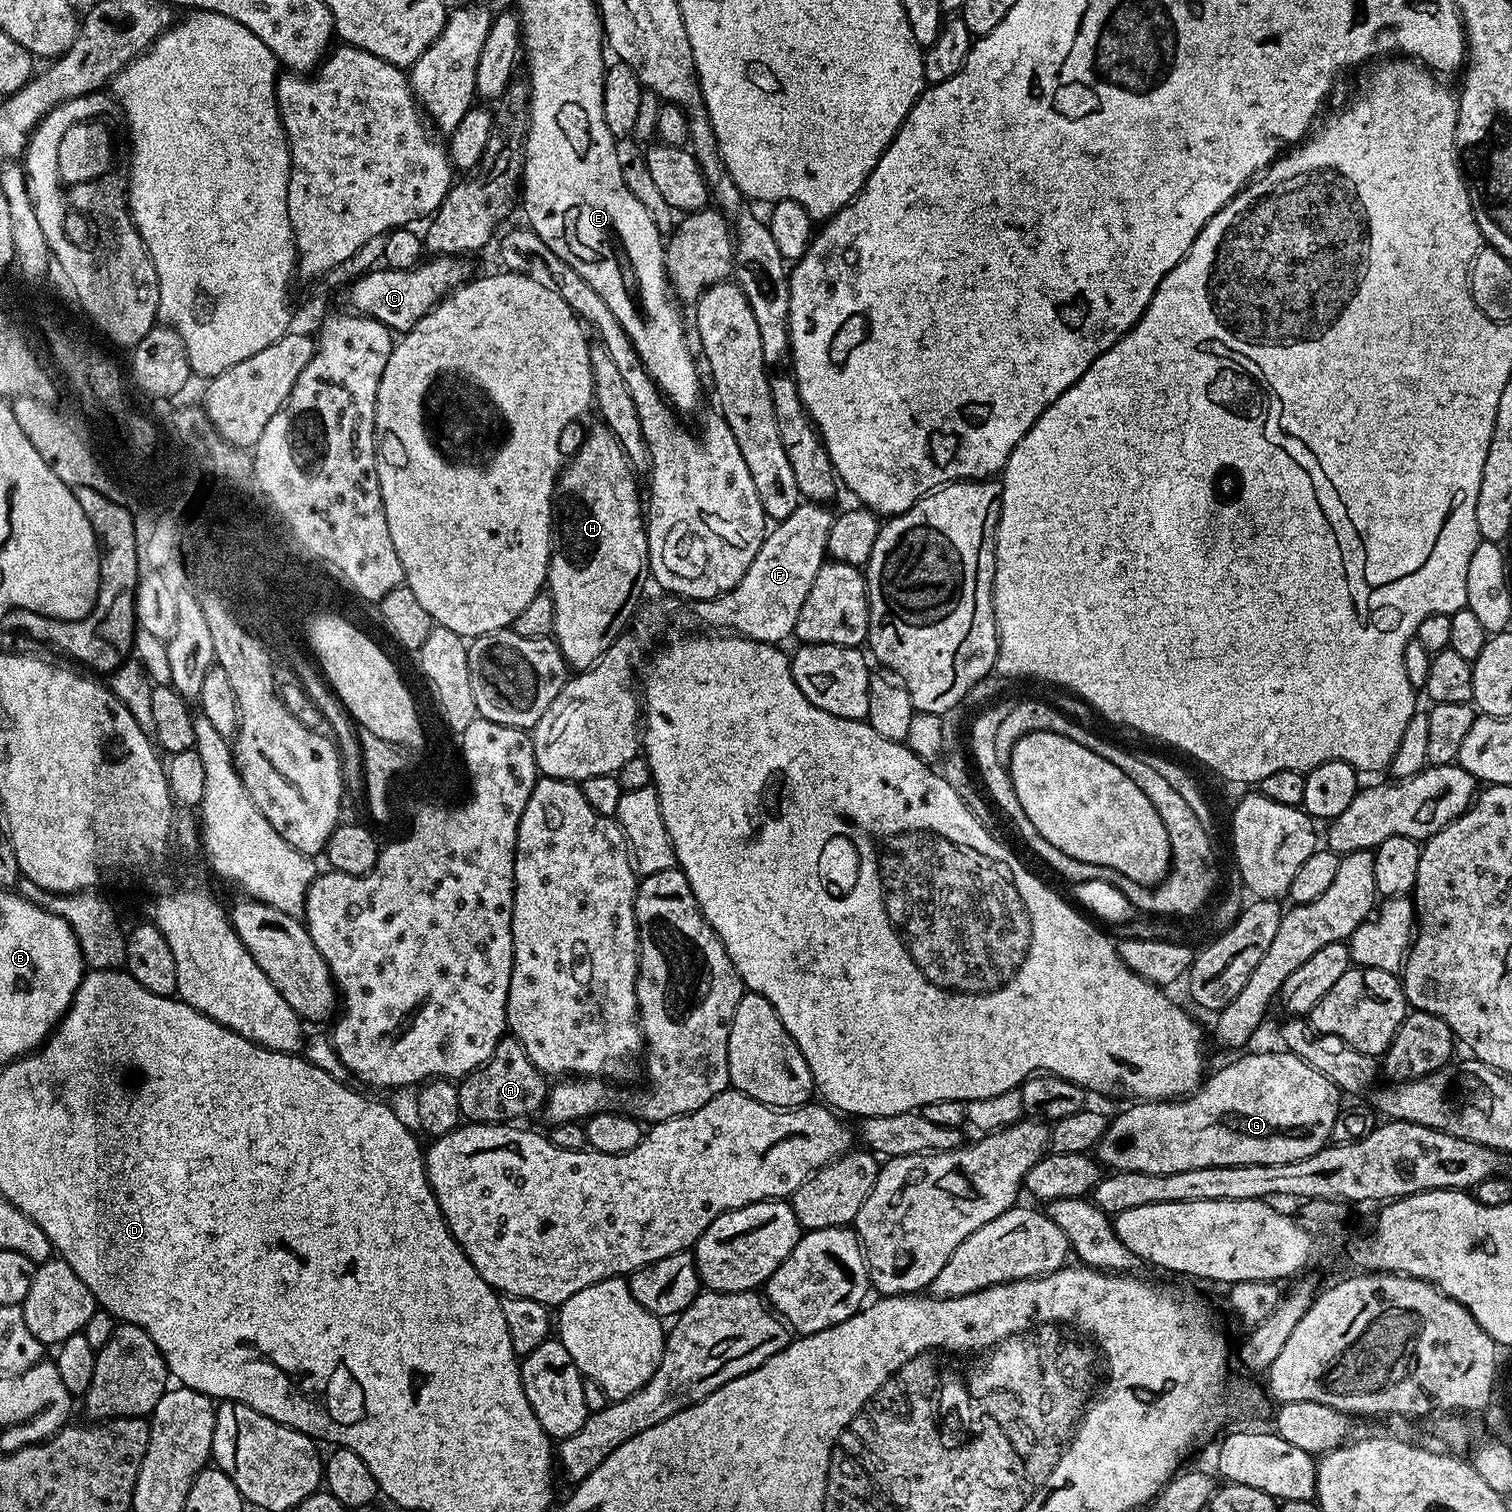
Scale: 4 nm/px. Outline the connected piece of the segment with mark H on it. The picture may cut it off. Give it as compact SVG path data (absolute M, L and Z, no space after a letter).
M597 426L581 442L580 449L577 450L576 457L572 460L572 465L568 469L566 468L559 473L556 487L552 493L552 553L550 554L550 562L548 563L546 591L552 595L552 601L554 602L552 636L557 646L559 646L569 669L585 670L595 664L607 648L629 627L630 621L633 619L634 613L641 603L640 587L643 586L644 576L646 580L646 573L648 572L648 530L645 517L642 515L642 492L641 489L640 492L636 489L637 473L634 471L632 463L626 458L622 446L618 442L618 438L614 438L614 434L610 434L608 428Z

